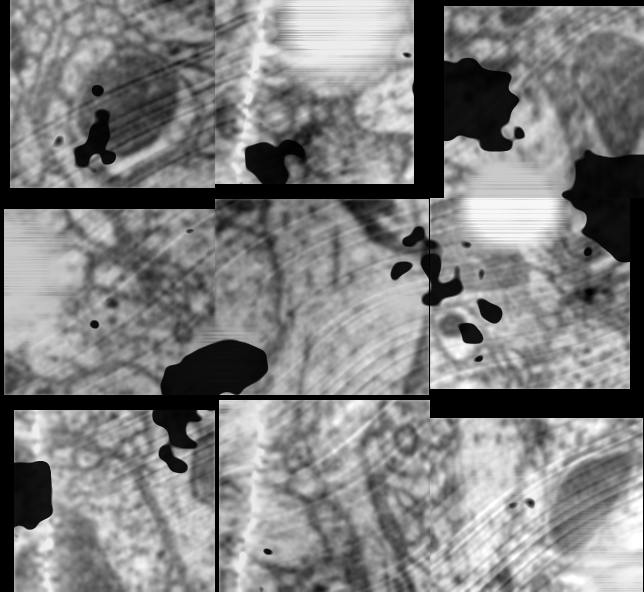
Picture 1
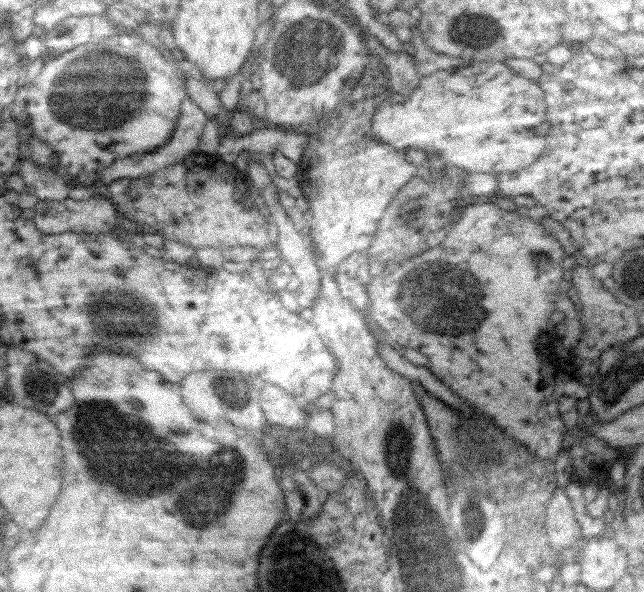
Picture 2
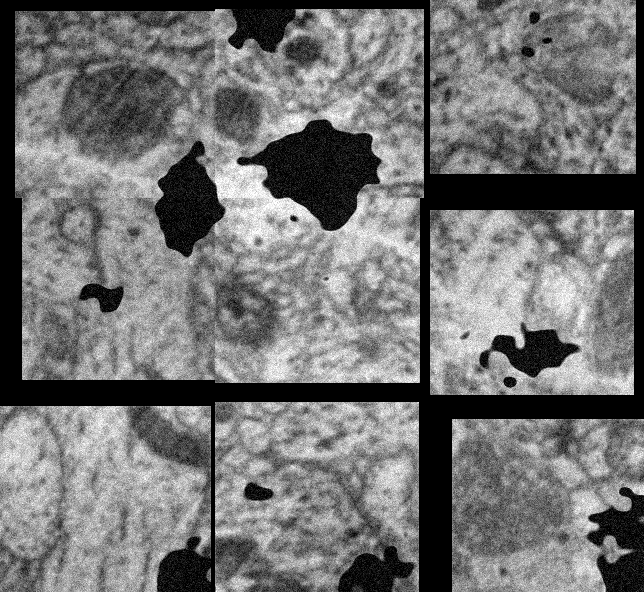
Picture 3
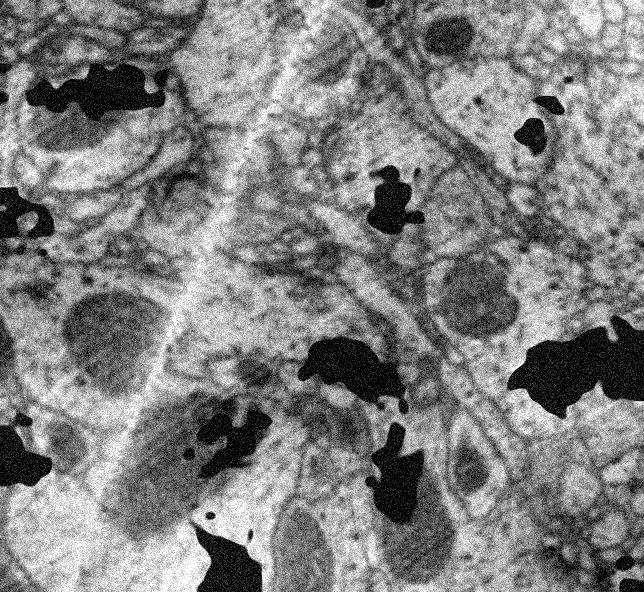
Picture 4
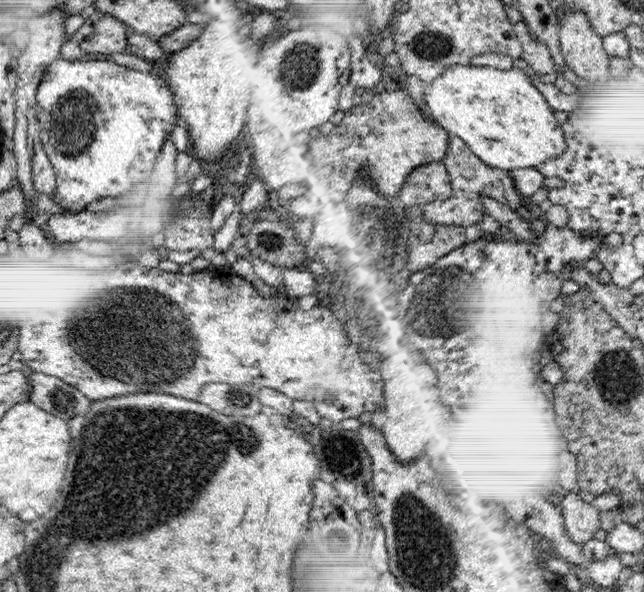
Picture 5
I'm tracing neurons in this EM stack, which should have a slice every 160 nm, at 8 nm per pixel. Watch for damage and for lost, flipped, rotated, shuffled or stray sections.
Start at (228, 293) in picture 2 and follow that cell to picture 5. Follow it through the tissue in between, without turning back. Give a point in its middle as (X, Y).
(103, 332)

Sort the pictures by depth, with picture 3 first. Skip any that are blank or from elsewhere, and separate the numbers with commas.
3, 1, 2, 4, 5

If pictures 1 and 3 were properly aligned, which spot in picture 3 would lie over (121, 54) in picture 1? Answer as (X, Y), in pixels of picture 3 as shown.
(100, 68)

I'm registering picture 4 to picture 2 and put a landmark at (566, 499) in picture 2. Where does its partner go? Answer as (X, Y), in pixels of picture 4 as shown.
(580, 459)

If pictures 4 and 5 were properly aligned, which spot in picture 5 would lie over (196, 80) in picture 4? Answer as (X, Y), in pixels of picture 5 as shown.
(192, 80)

